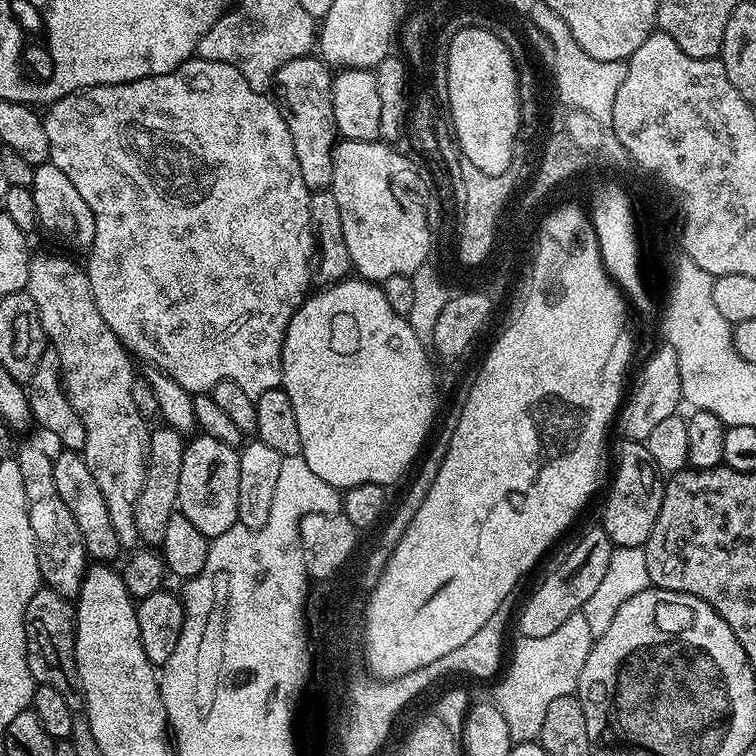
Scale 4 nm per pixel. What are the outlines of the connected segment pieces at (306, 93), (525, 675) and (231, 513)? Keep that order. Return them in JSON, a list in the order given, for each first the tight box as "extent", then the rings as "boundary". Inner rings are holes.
[{"extent":[274,54,338,190],"boundary":[[[316,54],[294,58],[276,71],[274,99],[290,130],[294,154],[302,170],[302,182],[306,182],[309,190],[331,189],[334,178],[332,152],[338,143],[338,133],[334,122],[332,77],[329,65]]]},{"extent":[494,611,595,743],"boundary":[[[582,611],[566,618],[553,633],[545,638],[519,637],[494,696],[510,732],[513,743],[531,743],[540,734],[542,721],[551,702],[573,695],[580,684],[581,672],[592,649],[595,636]]]},{"extent":[178,434,240,538],"boundary":[[[203,434],[189,439],[182,454],[182,475],[178,478],[179,515],[190,518],[209,538],[226,534],[238,522],[238,462],[240,453]]]}]

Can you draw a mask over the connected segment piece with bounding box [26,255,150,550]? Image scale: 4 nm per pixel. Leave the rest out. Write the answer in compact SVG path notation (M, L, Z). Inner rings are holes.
M36 256L28 261L28 286L30 298L38 306L40 321L48 336L48 343L60 359L60 375L64 385L64 393L68 396L70 406L78 414L82 426L86 430L82 455L86 466L90 466L90 474L94 474L94 482L98 482L98 490L102 490L102 498L106 498L106 510L110 510L110 526L114 526L114 534L118 538L121 549L131 550L137 547L140 536L138 526L134 526L134 506L138 502L138 494L142 494L142 482L148 465L149 425L146 417L138 414L138 406L134 406L132 393L133 357L123 342L106 326L102 314L98 314L98 306L94 302L94 294L90 290L87 271L80 268L72 260L64 256Z

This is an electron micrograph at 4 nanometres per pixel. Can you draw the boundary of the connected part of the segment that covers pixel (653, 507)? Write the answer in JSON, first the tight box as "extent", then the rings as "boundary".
{"extent":[602,440,665,548],"boundary":[[[624,440],[621,445],[620,457],[616,460],[616,477],[612,480],[608,501],[604,504],[602,527],[615,547],[643,548],[650,538],[650,530],[654,530],[658,510],[662,510],[665,481],[660,469],[656,467],[654,458],[650,458],[647,443]]]}

